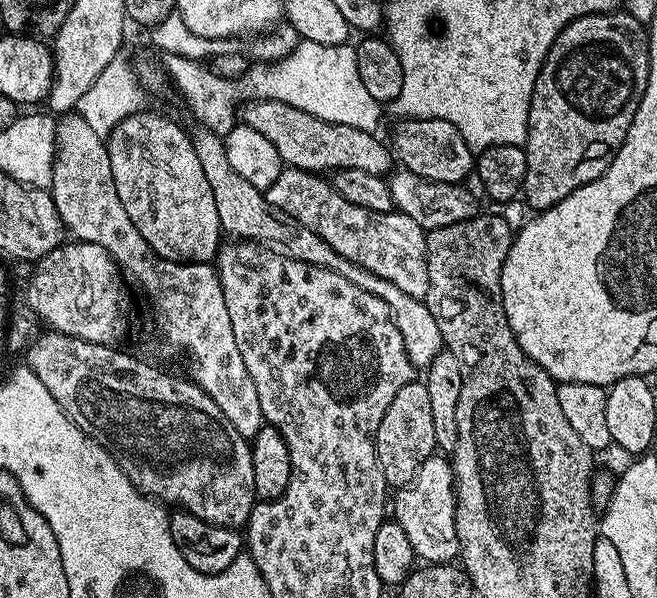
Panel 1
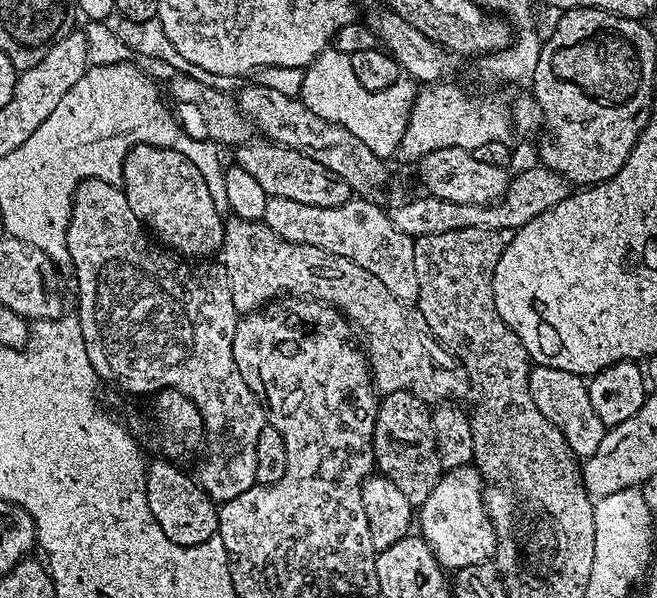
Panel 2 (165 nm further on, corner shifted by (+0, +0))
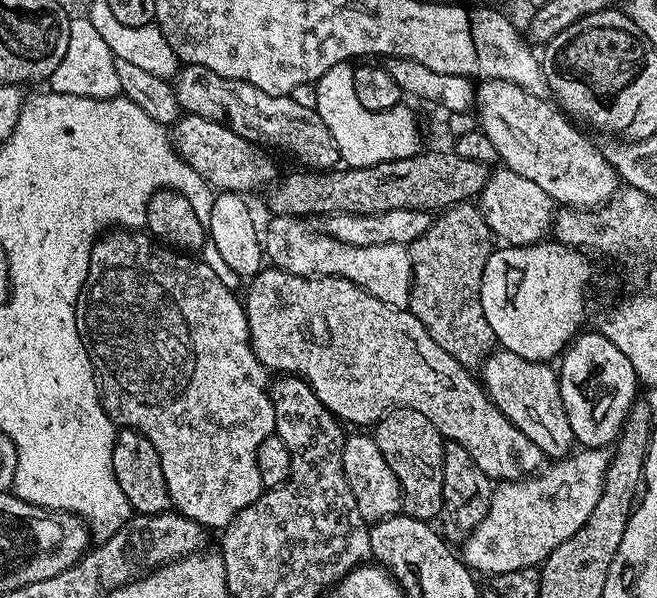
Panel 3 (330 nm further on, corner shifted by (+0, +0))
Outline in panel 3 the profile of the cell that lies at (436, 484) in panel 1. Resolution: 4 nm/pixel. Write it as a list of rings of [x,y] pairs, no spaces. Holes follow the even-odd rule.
[[[584,448],[549,463],[539,474],[497,483],[486,518],[463,542],[464,563],[473,573],[488,572],[489,577],[543,564],[554,549],[562,546],[594,514],[604,489],[609,459],[603,448]]]

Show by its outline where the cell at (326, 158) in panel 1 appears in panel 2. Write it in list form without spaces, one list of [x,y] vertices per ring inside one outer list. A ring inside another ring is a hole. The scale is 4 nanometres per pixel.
[[[179,74],[166,84],[166,96],[176,119],[186,130],[186,134],[190,134],[190,138],[211,140],[220,146],[239,146],[253,139],[254,125],[244,115],[235,95],[216,90],[205,84],[204,80],[195,80],[187,74]]]

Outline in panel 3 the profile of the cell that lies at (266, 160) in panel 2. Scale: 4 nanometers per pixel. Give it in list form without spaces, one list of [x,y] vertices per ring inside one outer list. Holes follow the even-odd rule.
[[[195,114],[181,115],[171,129],[172,142],[180,157],[188,163],[213,189],[221,192],[249,194],[267,189],[277,179],[276,164],[264,153],[263,147],[242,138],[227,124],[219,124]]]

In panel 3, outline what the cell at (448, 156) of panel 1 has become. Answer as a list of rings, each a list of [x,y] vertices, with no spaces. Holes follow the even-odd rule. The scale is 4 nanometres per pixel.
[[[503,166],[497,167],[489,175],[478,197],[478,207],[493,237],[500,239],[501,236],[504,239],[501,241],[508,246],[541,243],[554,224],[554,202],[546,190],[530,182],[530,178],[522,178],[522,174],[514,174],[514,170]]]

